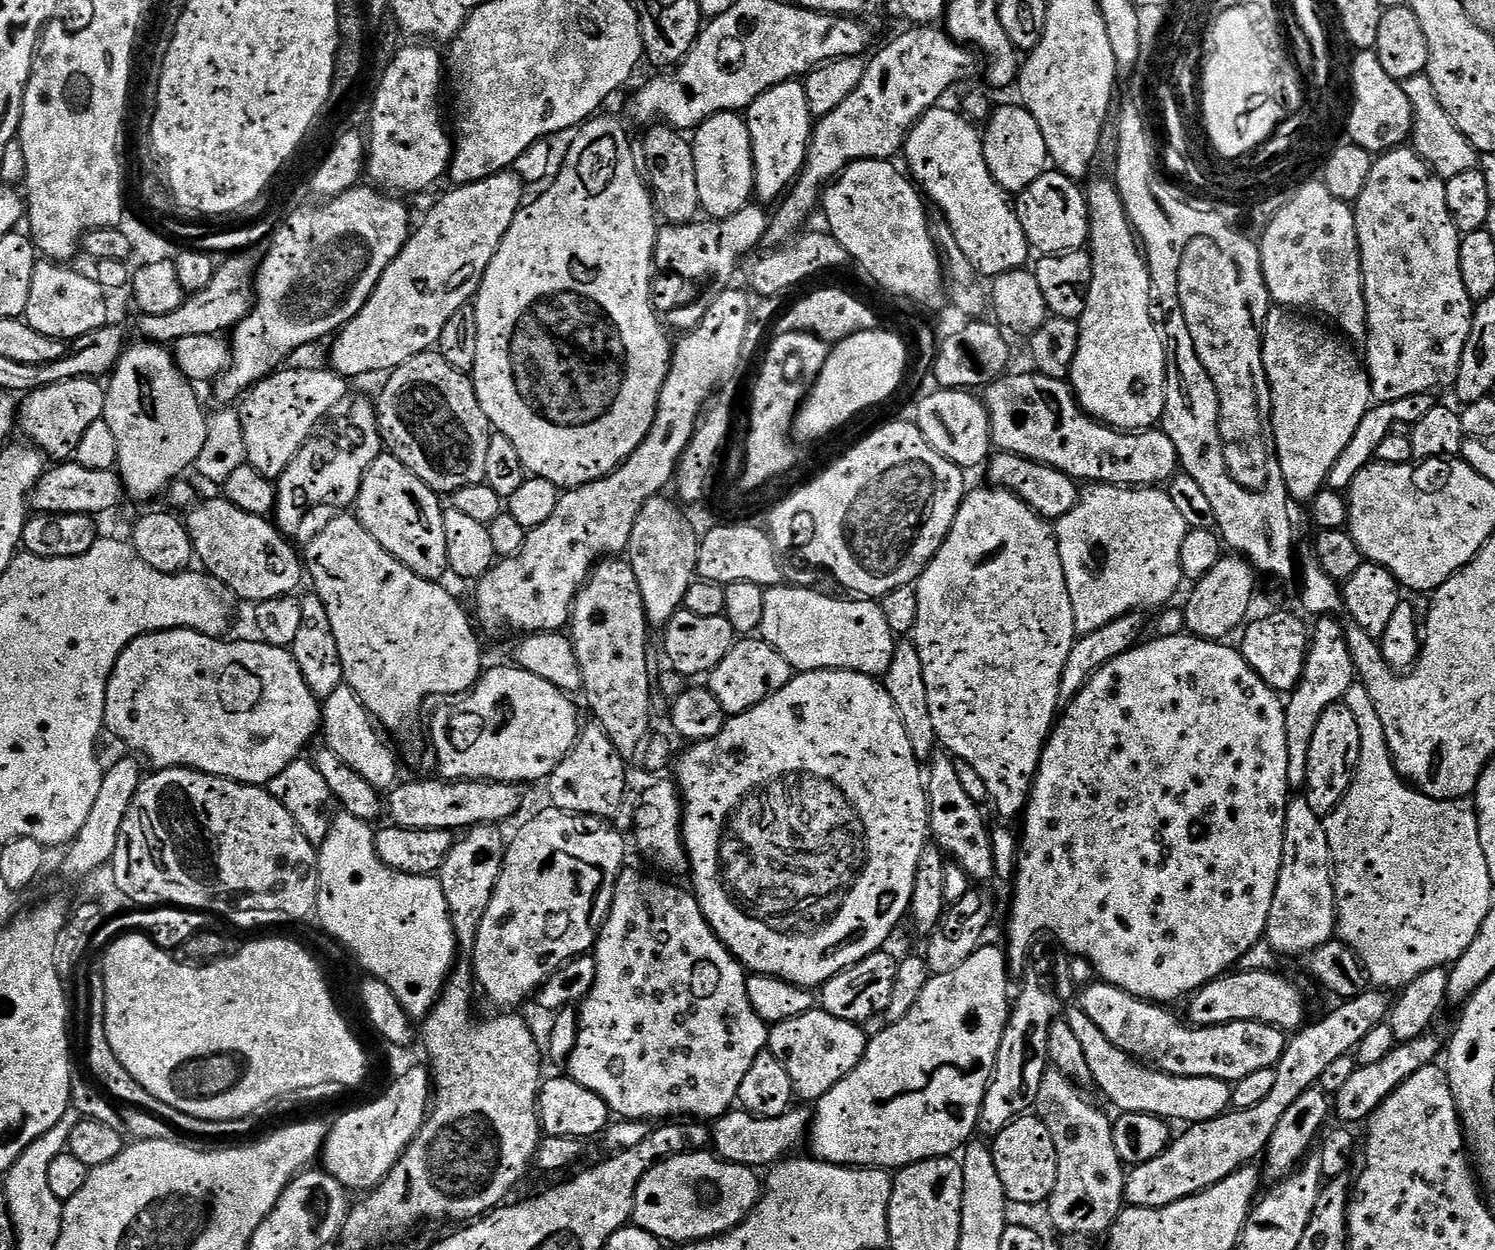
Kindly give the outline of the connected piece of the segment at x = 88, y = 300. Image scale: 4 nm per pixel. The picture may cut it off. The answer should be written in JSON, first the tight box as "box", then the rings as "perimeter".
{"box":[23,258,108,342],"perimeter":[[[47,258],[34,266],[34,279],[30,281],[30,302],[26,302],[23,319],[34,330],[54,336],[65,342],[75,342],[94,330],[105,327],[108,320],[106,289],[91,275],[75,272],[67,263]]]}

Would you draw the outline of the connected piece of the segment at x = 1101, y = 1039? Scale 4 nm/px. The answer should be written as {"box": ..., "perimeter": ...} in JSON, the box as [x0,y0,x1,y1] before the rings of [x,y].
{"box":[1064,1004,1232,1124],"perimeter":[[[1072,1004],[1064,1013],[1064,1019],[1082,1044],[1092,1080],[1110,1098],[1117,1111],[1150,1113],[1151,1116],[1174,1122],[1180,1120],[1186,1122],[1185,1124],[1204,1123],[1229,1111],[1232,1102],[1232,1087],[1229,1081],[1170,1075],[1133,1059],[1114,1046],[1079,1005]]]}

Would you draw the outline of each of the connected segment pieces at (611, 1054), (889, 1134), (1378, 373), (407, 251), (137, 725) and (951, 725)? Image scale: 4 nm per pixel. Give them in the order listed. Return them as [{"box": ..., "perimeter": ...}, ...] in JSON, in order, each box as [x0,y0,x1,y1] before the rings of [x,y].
[{"box":[567,866,770,1122],"perimeter":[[[626,866],[621,870],[612,891],[612,905],[608,916],[604,919],[604,924],[596,937],[594,986],[578,1005],[580,1022],[578,1042],[574,1042],[574,1050],[568,1055],[567,1075],[582,1086],[586,1086],[588,1090],[594,1090],[607,1102],[609,1109],[615,1115],[617,1112],[616,1116],[624,1120],[652,1122],[655,1116],[668,1116],[664,1118],[701,1116],[709,1122],[715,1121],[737,1103],[742,1078],[746,1078],[750,1066],[754,1066],[754,1058],[758,1058],[758,1054],[765,1051],[768,1046],[770,1028],[762,1018],[758,1018],[754,1006],[750,1006],[750,994],[746,994],[748,976],[744,965],[717,938],[712,927],[708,925],[708,919],[702,914],[695,895],[687,887],[685,888],[679,888],[676,884],[667,884],[666,881],[659,880],[658,877],[651,876],[640,868]]]},{"box":[810,946,1010,1170],"perimeter":[[[981,946],[976,952],[970,954],[966,962],[957,969],[941,976],[933,975],[929,979],[926,990],[922,990],[922,998],[918,998],[918,1002],[914,1002],[914,1010],[910,1010],[910,1014],[906,1014],[906,1018],[902,1018],[898,1023],[884,1026],[877,1036],[873,1035],[868,1041],[868,1049],[864,1051],[864,1056],[858,1062],[855,1070],[846,1074],[846,1078],[842,1078],[842,1082],[838,1082],[838,1086],[831,1088],[822,1099],[815,1101],[816,1116],[814,1112],[810,1120],[811,1155],[817,1160],[825,1160],[827,1164],[899,1170],[906,1167],[907,1164],[916,1164],[920,1160],[939,1160],[959,1153],[973,1139],[972,1131],[975,1130],[976,1124],[981,1123],[980,1111],[988,1093],[988,1083],[992,1081],[992,1071],[996,1069],[998,1046],[1002,1042],[1002,1034],[1008,1025],[1010,1011],[1008,972],[1010,973],[1010,965],[1003,947]]]},{"box":[1354,146,1474,404],"perimeter":[[[1401,146],[1399,148],[1389,148],[1387,152],[1377,155],[1372,162],[1370,170],[1370,178],[1366,178],[1366,186],[1362,190],[1362,194],[1354,201],[1354,211],[1356,214],[1356,233],[1358,234],[1358,246],[1360,247],[1360,261],[1362,262],[1362,278],[1364,279],[1364,297],[1366,298],[1366,314],[1368,315],[1368,335],[1366,337],[1366,345],[1368,344],[1368,360],[1366,356],[1366,367],[1368,369],[1368,381],[1372,383],[1372,400],[1376,404],[1385,404],[1386,402],[1394,402],[1398,398],[1406,398],[1410,394],[1418,394],[1419,392],[1432,392],[1436,390],[1439,384],[1451,385],[1456,379],[1458,370],[1460,369],[1460,359],[1462,358],[1462,350],[1468,341],[1468,335],[1472,329],[1472,317],[1474,315],[1474,301],[1466,294],[1466,286],[1462,282],[1462,270],[1460,269],[1460,241],[1462,239],[1461,232],[1456,228],[1452,219],[1450,206],[1447,205],[1447,186],[1445,181],[1440,179],[1440,175],[1432,169],[1425,160],[1420,157],[1415,148],[1411,146]]]},{"box":[329,170,526,379],"perimeter":[[[512,170],[495,172],[453,189],[431,208],[424,222],[417,225],[394,262],[383,272],[366,306],[333,339],[329,365],[345,379],[372,372],[391,372],[402,362],[431,351],[439,343],[442,329],[450,322],[451,315],[475,297],[486,266],[497,252],[510,223],[523,207],[522,196],[526,191],[523,180]]]},{"box":[104,628,322,786],"perimeter":[[[170,628],[163,632],[149,632],[147,636],[139,636],[132,643],[124,647],[124,653],[118,658],[118,662],[112,671],[112,677],[108,679],[108,693],[106,694],[106,706],[104,707],[104,727],[110,733],[113,732],[120,740],[125,740],[136,753],[145,761],[149,760],[153,769],[162,768],[194,768],[197,772],[205,772],[211,776],[221,776],[227,780],[236,780],[240,784],[255,784],[266,786],[286,766],[290,766],[295,760],[301,759],[304,747],[312,740],[312,735],[319,733],[322,728],[322,704],[313,694],[302,670],[291,651],[279,648],[273,644],[266,644],[259,638],[253,640],[232,640],[227,644],[227,639],[214,636],[204,636],[201,632],[191,632],[188,628]]]},{"box":[910,486,1078,819],"perimeter":[[[999,486],[976,488],[967,493],[954,518],[954,526],[950,526],[950,534],[944,544],[934,554],[934,558],[924,568],[924,573],[916,581],[918,594],[918,622],[912,629],[910,636],[918,650],[918,658],[922,658],[922,675],[926,678],[926,702],[930,702],[930,718],[934,722],[936,739],[944,744],[949,753],[956,760],[965,760],[978,770],[982,782],[986,782],[988,799],[1001,812],[1003,819],[1012,819],[1023,813],[1028,805],[1028,795],[1032,793],[1032,784],[1036,780],[1036,771],[1042,758],[1044,744],[1058,719],[1058,690],[1062,682],[1062,670],[1066,667],[1066,658],[1070,658],[1070,650],[1076,644],[1078,633],[1074,606],[1070,602],[1070,590],[1066,586],[1066,574],[1062,570],[1062,558],[1058,554],[1058,542],[1053,525],[1043,516],[1034,511],[1015,492]]]}]

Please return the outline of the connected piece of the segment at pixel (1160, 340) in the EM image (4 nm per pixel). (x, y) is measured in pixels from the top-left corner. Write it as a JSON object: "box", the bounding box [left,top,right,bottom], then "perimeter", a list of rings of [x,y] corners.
{"box":[1070,179,1168,432],"perimeter":[[[1111,179],[1087,185],[1088,223],[1090,225],[1090,255],[1092,281],[1086,298],[1086,310],[1079,318],[1080,338],[1070,373],[1070,387],[1080,407],[1111,428],[1125,432],[1152,430],[1164,419],[1164,399],[1168,385],[1168,354],[1166,341],[1152,317],[1154,289],[1148,273],[1148,261],[1138,243],[1136,229],[1128,218],[1120,189]]]}

